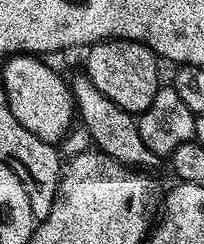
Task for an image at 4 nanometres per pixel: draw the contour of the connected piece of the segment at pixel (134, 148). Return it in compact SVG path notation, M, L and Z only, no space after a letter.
M77 71L73 79L71 77L71 90L76 108L79 110L80 124L87 131L96 152L115 159L128 169L153 171L159 164L159 158L151 152L147 143L143 143L143 135L139 135L137 117L134 114L123 111L118 105L111 103L111 99L107 99L107 95L103 95L103 91L99 91L83 71Z

